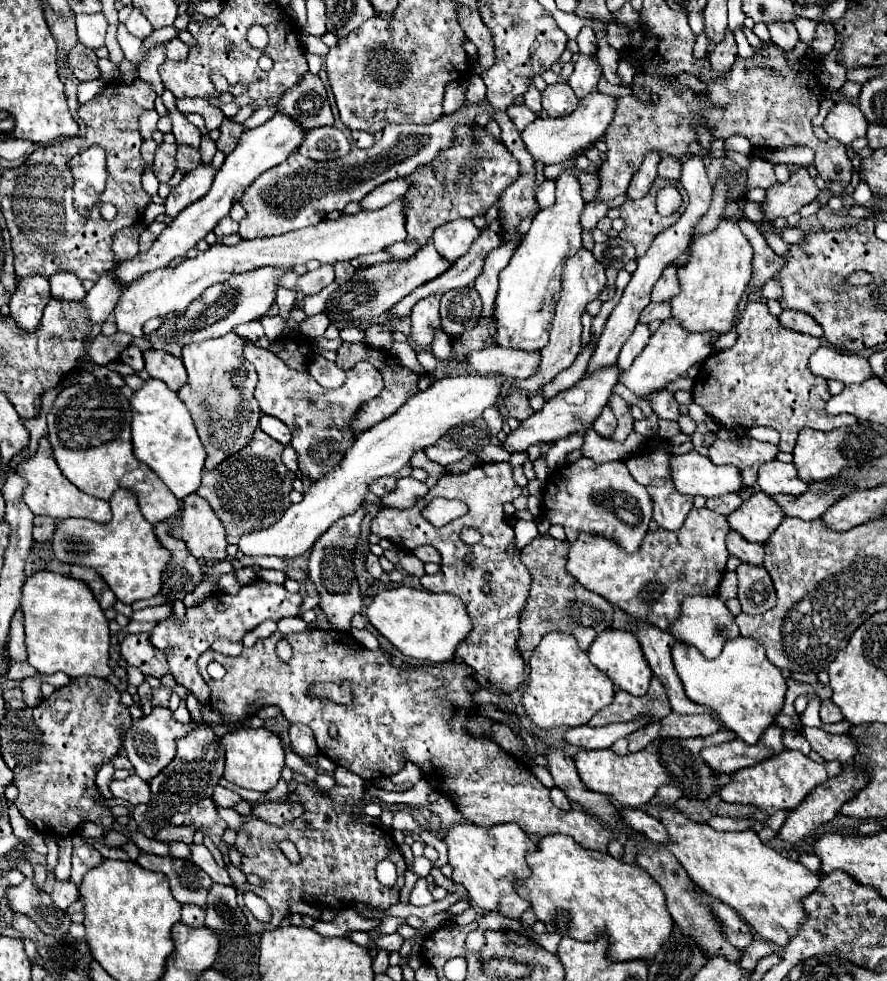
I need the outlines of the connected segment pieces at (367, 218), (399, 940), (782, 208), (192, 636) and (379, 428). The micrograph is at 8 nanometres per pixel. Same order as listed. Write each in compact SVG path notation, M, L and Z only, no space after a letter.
M399 197L393 205L387 205L379 211L359 211L355 215L341 215L335 221L321 221L315 227L297 229L279 237L269 239L243 239L231 247L223 245L221 241L213 243L205 253L199 253L193 259L185 259L177 267L157 269L139 277L137 281L129 283L123 289L115 305L117 317L117 331L125 331L133 337L143 337L145 321L153 317L165 319L167 313L179 311L183 313L193 299L197 299L207 287L225 283L231 275L245 273L259 267L275 267L275 269L293 269L295 265L305 265L311 259L319 263L337 263L337 261L351 261L359 255L377 253L391 243L405 241L405 217L403 217L403 199Z
M391 933L391 935L383 935L383 937L379 937L377 947L383 949L383 951L387 951L387 953L393 953L393 951L399 951L399 949L401 949L403 941L405 941L405 939L403 939L399 933Z
M801 167L797 173L793 173L787 183L773 185L767 189L767 197L761 205L763 223L761 223L759 231L763 233L763 237L767 239L767 245L777 255L783 255L785 251L789 251L789 245L783 243L779 235L773 235L773 227L771 227L773 221L799 211L803 205L815 201L817 195L819 195L819 189L805 167Z
M253 581L249 585L243 585L237 595L229 595L223 591L217 591L221 595L211 595L199 605L189 607L189 615L185 621L175 621L175 617L167 617L165 621L157 623L151 635L151 643L161 649L169 661L169 671L175 677L175 681L183 687L187 687L201 705L209 703L209 687L203 681L197 659L211 647L211 643L219 637L227 637L229 641L241 641L243 635L263 623L265 619L279 621L283 617L297 617L303 597L299 593L289 593L283 585L267 583L267 581Z
M459 375L459 377L435 379L427 391L413 395L405 405L401 405L401 409L397 413L393 413L385 421L379 421L375 427L359 433L355 443L347 449L345 457L341 459L341 465L335 465L321 479L313 481L309 491L303 493L303 501L297 505L291 505L275 525L271 525L269 529L261 529L257 533L245 533L245 537L241 537L241 541L239 541L239 549L247 557L257 557L257 555L297 557L297 555L303 555L325 533L325 529L329 529L329 525L333 525L333 521L347 517L361 507L361 503L365 501L365 493L369 491L367 487L371 481L385 477L385 475L395 475L401 467L405 467L409 463L409 459L415 451L421 451L429 445L435 445L439 441L439 437L443 437L451 427L461 425L461 423L469 423L469 421L481 417L485 409L495 407L499 401L503 383L505 381L501 375Z

